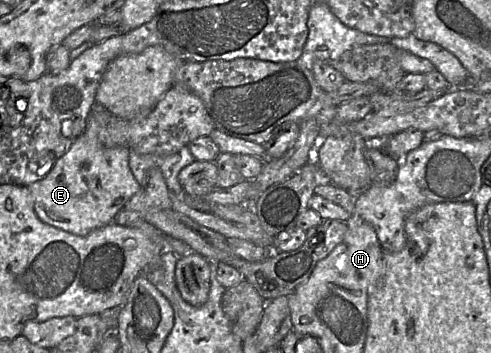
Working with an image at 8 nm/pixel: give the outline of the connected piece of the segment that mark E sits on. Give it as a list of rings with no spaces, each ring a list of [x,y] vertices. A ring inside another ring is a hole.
[[[86,123],[83,133],[42,179],[28,185],[38,218],[53,227],[85,236],[112,223],[141,185],[129,166],[129,150],[124,146],[107,148],[98,140],[95,125]]]

